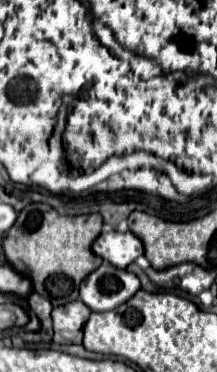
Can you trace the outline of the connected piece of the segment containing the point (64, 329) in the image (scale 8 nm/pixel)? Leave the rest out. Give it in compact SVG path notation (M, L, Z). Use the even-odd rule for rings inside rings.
M72 301L52 309L54 343L82 343L82 331L90 317L90 309L82 301Z

